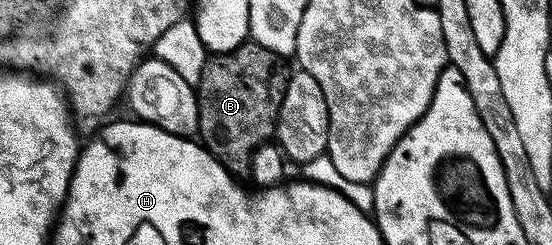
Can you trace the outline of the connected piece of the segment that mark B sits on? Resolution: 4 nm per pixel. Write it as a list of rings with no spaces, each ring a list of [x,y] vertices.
[[[248,40],[229,52],[211,54],[201,68],[200,80],[195,90],[199,109],[197,138],[203,149],[209,151],[230,174],[250,175],[253,152],[276,133],[276,123],[279,121],[279,109],[289,81],[289,71],[287,72],[286,64],[275,54],[278,53],[272,47]]]

